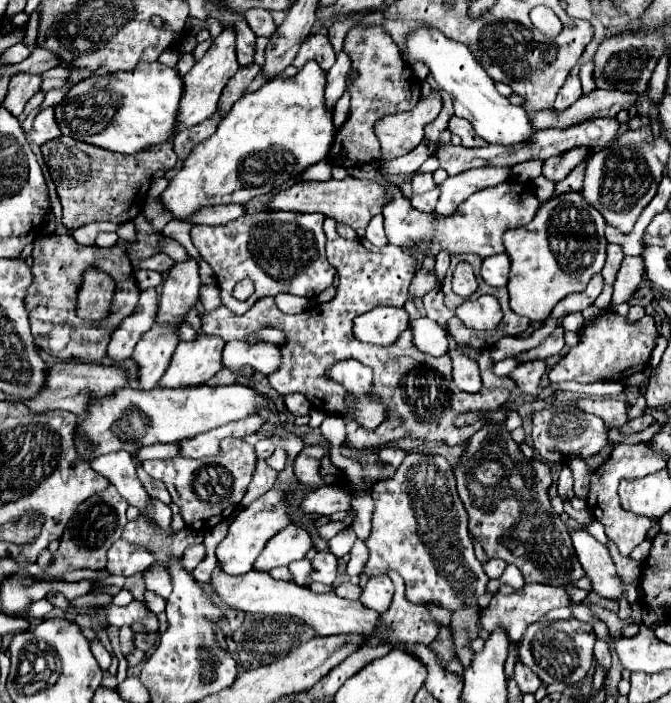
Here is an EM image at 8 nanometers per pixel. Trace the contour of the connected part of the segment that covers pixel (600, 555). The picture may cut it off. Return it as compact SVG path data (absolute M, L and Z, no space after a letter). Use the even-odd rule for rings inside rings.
M585 530L573 532L571 538L573 538L573 546L581 562L581 568L585 576L591 580L591 588L597 596L607 598L607 600L621 600L623 596L627 596L629 604L635 604L641 600L639 584L631 582L625 586L625 582L619 578L615 570L609 550L603 544L599 544Z

